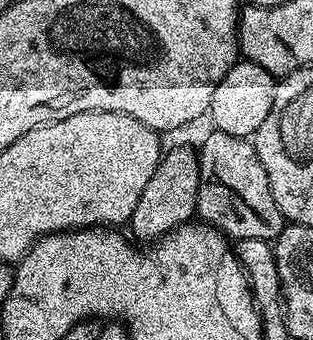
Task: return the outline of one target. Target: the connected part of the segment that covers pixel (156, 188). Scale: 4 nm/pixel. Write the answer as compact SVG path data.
M176 146L160 159L154 176L146 184L132 213L131 237L140 244L152 244L165 238L171 230L176 230L186 222L193 221L198 200L198 180L200 179L200 156L188 146Z

